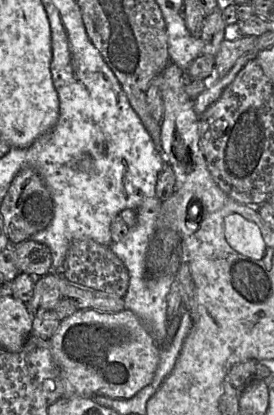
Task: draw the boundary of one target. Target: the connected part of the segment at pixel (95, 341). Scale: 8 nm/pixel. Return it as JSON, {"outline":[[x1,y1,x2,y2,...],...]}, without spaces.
{"outline":[[77,309,60,324,49,339,52,356,57,363,64,385,62,397,90,397,102,395,129,399,153,379,159,363,159,348,140,319,128,309,115,313,93,309]]}

